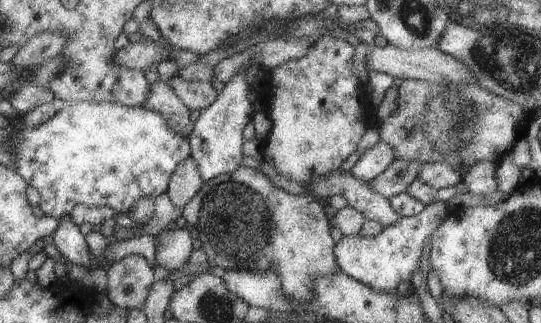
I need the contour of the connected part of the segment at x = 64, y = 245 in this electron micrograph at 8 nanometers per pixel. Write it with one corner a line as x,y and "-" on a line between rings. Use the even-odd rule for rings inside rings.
69,215
61,218
61,225
56,232
52,233
52,237
53,245
65,259
83,269
94,266
89,246
85,242
85,236
81,234
80,227
70,220

